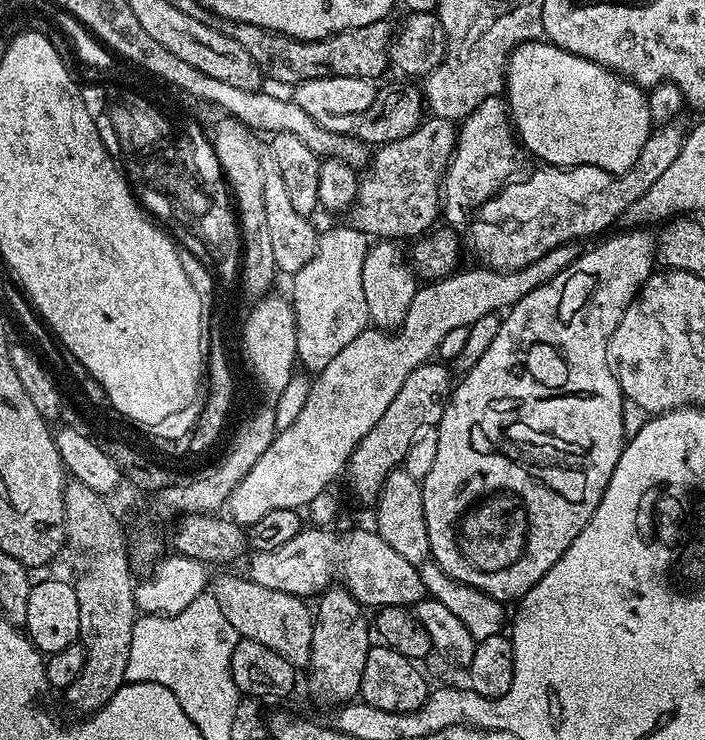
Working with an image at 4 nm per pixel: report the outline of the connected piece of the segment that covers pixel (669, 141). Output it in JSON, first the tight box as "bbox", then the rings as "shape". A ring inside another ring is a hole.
{"bbox":[467,122,686,272],"shape":[[[669,122],[653,127],[646,138],[646,146],[638,154],[630,170],[615,178],[606,178],[601,168],[589,164],[575,166],[540,166],[537,172],[525,180],[513,179],[496,195],[477,208],[474,219],[467,225],[468,240],[479,263],[495,272],[513,272],[530,262],[538,262],[542,254],[557,248],[559,244],[580,242],[583,236],[599,237],[615,220],[623,217],[624,211],[664,173],[678,158],[686,135],[682,127],[675,128]]]}

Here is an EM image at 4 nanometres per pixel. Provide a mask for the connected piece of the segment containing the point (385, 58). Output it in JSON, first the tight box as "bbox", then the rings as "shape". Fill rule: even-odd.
{"bbox":[222,18,394,86],"shape":[[[385,18],[370,22],[370,26],[351,28],[321,40],[295,40],[262,26],[235,24],[232,20],[223,21],[222,31],[242,45],[242,50],[254,58],[267,79],[269,76],[280,84],[295,86],[318,78],[362,78],[376,82],[390,68],[390,49],[394,35],[394,24],[390,21]]]}

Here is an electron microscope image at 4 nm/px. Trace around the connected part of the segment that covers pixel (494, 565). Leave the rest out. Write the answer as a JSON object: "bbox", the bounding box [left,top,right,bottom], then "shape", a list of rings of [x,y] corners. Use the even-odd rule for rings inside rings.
{"bbox":[420,230,656,601],"shape":[[[648,230],[626,231],[628,232],[610,240],[601,239],[597,248],[592,248],[589,252],[583,251],[569,268],[562,270],[562,274],[538,286],[538,290],[530,290],[526,298],[518,301],[513,308],[507,309],[506,315],[500,321],[498,334],[494,334],[494,342],[486,346],[486,354],[482,354],[482,358],[478,358],[478,362],[474,362],[474,366],[463,373],[461,380],[459,377],[440,423],[436,425],[438,451],[434,466],[420,485],[422,510],[426,514],[426,534],[430,534],[431,559],[450,578],[468,587],[477,588],[498,601],[519,601],[521,596],[525,596],[541,580],[546,570],[550,570],[550,566],[554,566],[554,562],[558,562],[558,558],[562,558],[562,554],[570,550],[570,542],[574,542],[574,538],[582,534],[594,510],[598,510],[602,494],[610,482],[610,474],[614,474],[618,458],[624,449],[626,401],[624,391],[621,390],[618,378],[612,373],[612,366],[608,362],[608,343],[618,322],[622,322],[626,306],[630,306],[632,299],[640,293],[640,287],[653,275],[652,264],[654,265],[656,255],[653,233],[648,233]]]}

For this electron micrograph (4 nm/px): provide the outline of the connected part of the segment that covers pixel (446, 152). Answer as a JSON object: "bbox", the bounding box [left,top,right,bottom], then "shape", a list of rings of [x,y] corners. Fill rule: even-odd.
{"bbox":[350,116,457,242],"shape":[[[432,116],[421,122],[406,138],[377,147],[360,176],[360,185],[350,209],[352,227],[371,238],[393,242],[399,241],[399,236],[419,238],[425,235],[442,212],[444,171],[452,161],[457,131],[453,121]]]}

